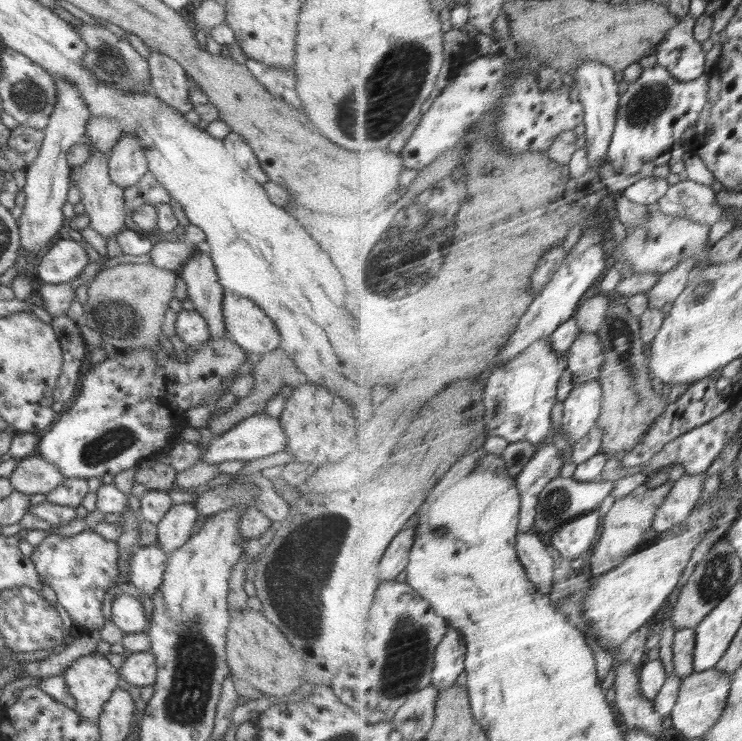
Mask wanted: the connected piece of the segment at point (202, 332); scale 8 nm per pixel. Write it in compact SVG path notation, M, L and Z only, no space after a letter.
M182 309L177 312L175 334L186 344L188 350L200 350L211 334L206 319L194 310Z

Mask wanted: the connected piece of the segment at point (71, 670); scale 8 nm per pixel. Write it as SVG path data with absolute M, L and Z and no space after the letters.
M97 650L68 661L62 675L70 694L75 698L74 710L94 724L97 724L113 690L122 685L120 674Z

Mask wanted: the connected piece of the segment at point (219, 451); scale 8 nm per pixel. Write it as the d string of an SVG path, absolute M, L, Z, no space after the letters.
M262 411L246 418L244 421L238 422L220 437L215 437L207 445L205 452L201 453L201 461L215 465L224 461L241 460L248 462L254 460L254 458L284 452L284 450L287 450L286 443L286 434L284 434L278 419L272 418L272 416Z

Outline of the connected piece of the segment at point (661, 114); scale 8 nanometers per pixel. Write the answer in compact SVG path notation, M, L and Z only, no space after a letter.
M660 64L644 69L639 79L629 85L621 96L621 109L617 114L617 130L610 145L610 163L617 174L634 176L650 160L660 158L672 144L683 138L695 122L701 119L709 104L711 73L698 79L683 81Z

